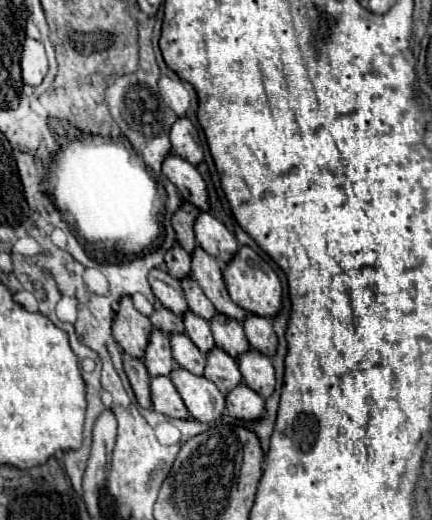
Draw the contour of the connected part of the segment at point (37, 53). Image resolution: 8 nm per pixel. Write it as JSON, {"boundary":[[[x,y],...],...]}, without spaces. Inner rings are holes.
{"boundary":[[[27,39],[23,43],[23,57],[21,57],[23,83],[37,87],[45,79],[47,71],[49,71],[49,61],[43,45],[35,39]]]}

